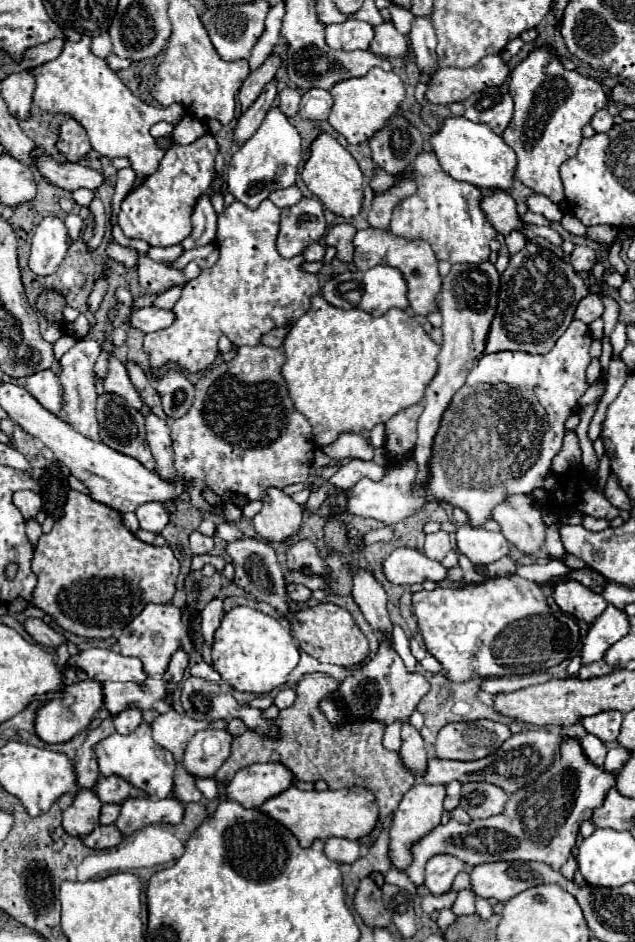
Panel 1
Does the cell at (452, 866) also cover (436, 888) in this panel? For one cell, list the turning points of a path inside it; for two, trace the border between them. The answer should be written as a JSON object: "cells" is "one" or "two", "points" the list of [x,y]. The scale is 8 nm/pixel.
{"cells":"one","points":[[447,876]]}

